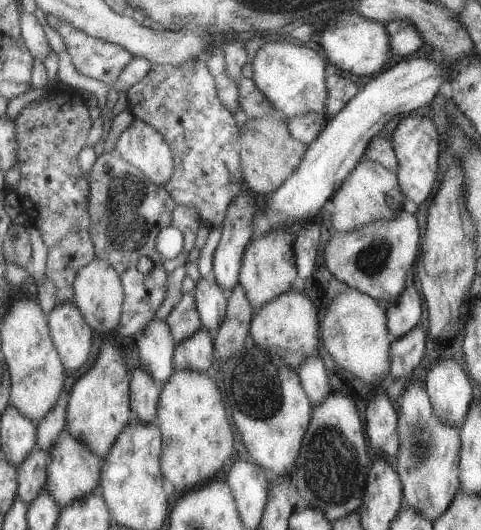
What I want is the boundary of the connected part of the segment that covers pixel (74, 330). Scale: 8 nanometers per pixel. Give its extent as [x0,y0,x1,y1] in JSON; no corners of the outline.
[48,301,94,372]

